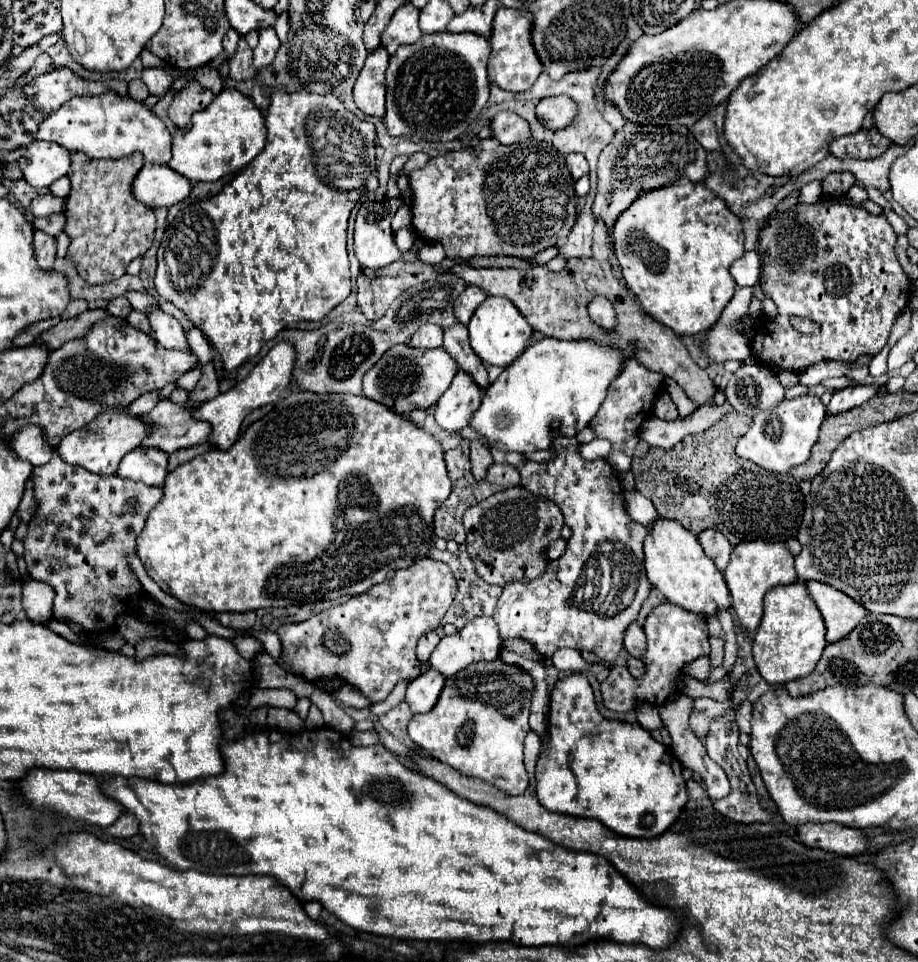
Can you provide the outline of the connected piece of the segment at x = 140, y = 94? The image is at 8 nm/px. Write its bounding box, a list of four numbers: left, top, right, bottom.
[128,80,150,100]

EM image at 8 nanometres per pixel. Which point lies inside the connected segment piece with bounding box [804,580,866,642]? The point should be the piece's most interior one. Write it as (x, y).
(841, 614)

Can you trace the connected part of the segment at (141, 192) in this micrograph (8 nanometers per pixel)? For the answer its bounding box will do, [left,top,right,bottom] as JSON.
[132,164,190,208]

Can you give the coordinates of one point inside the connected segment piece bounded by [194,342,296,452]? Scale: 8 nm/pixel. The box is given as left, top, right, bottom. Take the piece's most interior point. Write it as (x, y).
(268, 380)

